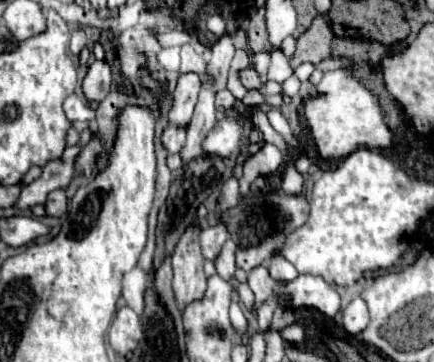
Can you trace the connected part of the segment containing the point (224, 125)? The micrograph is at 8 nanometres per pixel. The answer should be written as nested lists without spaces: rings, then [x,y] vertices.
[[[223,117],[215,123],[213,131],[203,139],[203,155],[229,157],[241,147],[241,127],[235,117]]]

